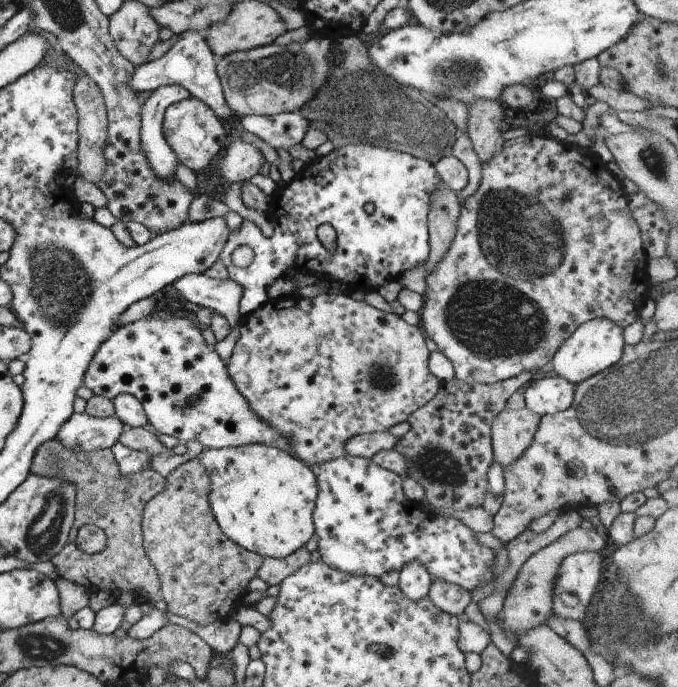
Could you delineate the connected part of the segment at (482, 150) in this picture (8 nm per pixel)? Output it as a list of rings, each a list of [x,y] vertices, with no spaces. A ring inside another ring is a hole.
[[[483,99],[468,106],[467,133],[481,166],[494,159],[506,142],[501,128],[505,116],[503,107],[502,102]]]

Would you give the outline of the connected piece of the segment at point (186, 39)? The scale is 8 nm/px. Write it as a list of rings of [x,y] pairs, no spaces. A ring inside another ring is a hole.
[[[195,30],[181,32],[180,38],[174,44],[176,46],[170,52],[166,52],[166,56],[154,60],[154,62],[146,62],[135,69],[134,74],[128,80],[128,86],[134,92],[150,92],[150,90],[156,90],[160,86],[172,86],[172,84],[184,86],[192,94],[192,97],[199,98],[212,108],[218,118],[226,124],[226,128],[230,132],[230,139],[233,141],[233,139],[237,138],[235,129],[239,129],[237,124],[238,116],[231,110],[224,98],[220,78],[216,72],[218,59],[212,54],[205,41],[204,33],[201,31],[196,32]]]

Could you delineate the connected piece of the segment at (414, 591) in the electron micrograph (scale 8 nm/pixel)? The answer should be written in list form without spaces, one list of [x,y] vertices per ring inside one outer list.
[[[412,560],[412,562],[406,562],[406,566],[402,566],[398,585],[404,596],[408,596],[412,602],[418,602],[429,594],[431,580],[426,566]]]

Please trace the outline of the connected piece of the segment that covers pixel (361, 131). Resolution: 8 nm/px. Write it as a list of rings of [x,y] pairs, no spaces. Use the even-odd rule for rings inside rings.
[[[348,34],[335,42],[345,49],[346,58],[332,69],[330,82],[326,82],[326,86],[322,86],[322,90],[310,102],[307,102],[299,110],[294,110],[293,113],[300,112],[308,120],[310,128],[326,132],[328,139],[333,142],[336,148],[361,143],[410,154],[414,158],[424,160],[432,165],[436,165],[442,158],[453,155],[453,147],[458,139],[458,129],[438,105],[419,91],[397,84],[378,71],[369,60],[367,44],[362,43],[356,34]]]

